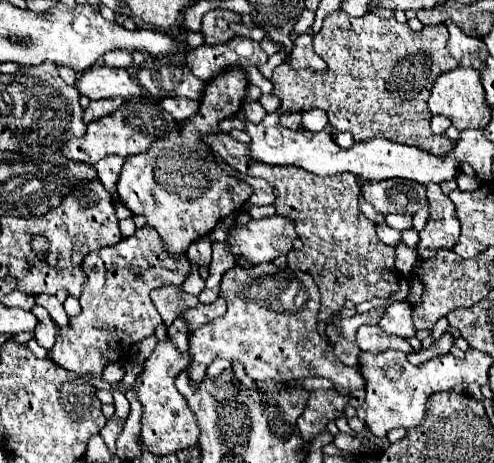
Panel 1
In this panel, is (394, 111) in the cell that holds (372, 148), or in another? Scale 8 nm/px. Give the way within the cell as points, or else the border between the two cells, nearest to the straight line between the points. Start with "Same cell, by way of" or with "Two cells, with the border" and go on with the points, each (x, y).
Two cells, with the border (355, 142), (373, 138), (384, 138), (394, 141), (394, 143), (424, 148), (426, 151), (432, 152), (432, 155), (442, 156), (449, 154)

